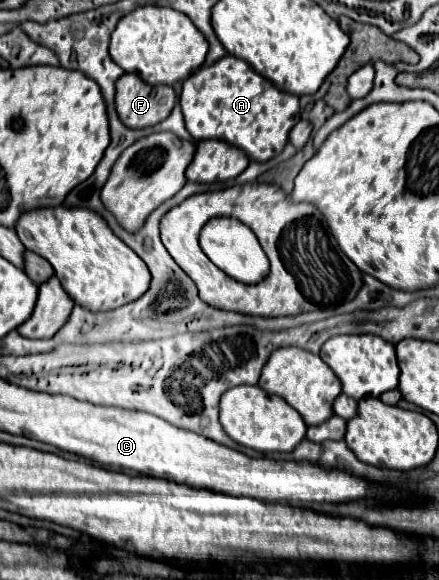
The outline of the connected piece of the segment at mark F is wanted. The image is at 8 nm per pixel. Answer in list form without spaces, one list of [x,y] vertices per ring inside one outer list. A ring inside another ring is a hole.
[[[124,73],[116,81],[116,109],[130,129],[144,129],[164,121],[176,105],[170,85],[148,85],[134,73]]]

